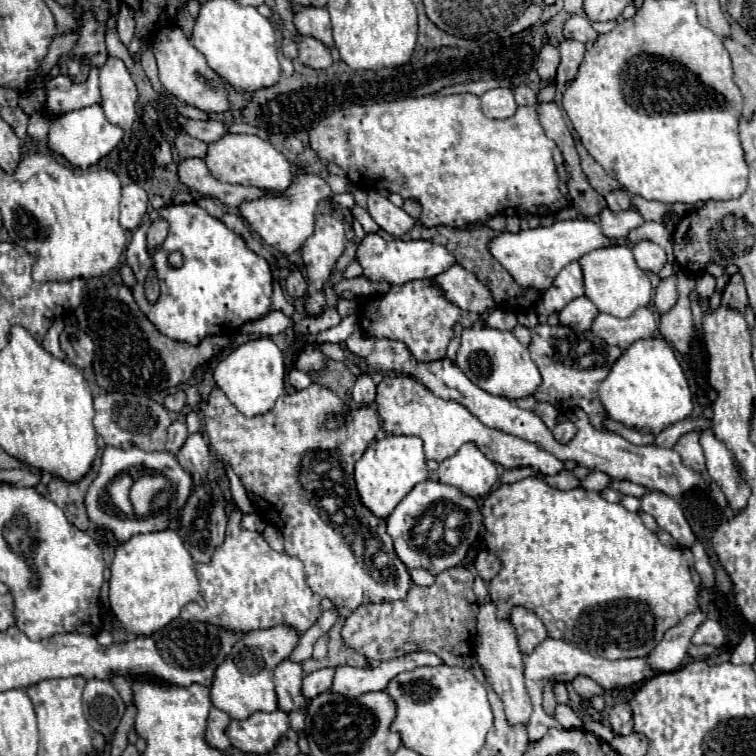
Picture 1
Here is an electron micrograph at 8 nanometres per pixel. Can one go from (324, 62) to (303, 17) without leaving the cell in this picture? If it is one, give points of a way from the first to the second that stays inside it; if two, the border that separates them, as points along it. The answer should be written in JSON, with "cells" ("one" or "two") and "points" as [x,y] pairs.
{"cells":"two","points":[[301,37],[316,38],[316,40],[319,40],[320,42],[322,42],[322,44],[324,44],[324,46],[327,46],[330,49]]}

